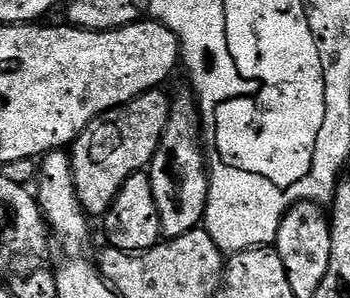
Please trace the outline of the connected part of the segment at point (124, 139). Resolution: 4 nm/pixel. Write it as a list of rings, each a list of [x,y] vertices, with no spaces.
[[[162,89],[151,90],[124,106],[97,116],[70,147],[73,184],[77,200],[83,205],[87,215],[106,215],[117,192],[121,192],[125,180],[150,167],[171,107],[171,98],[163,93]]]

